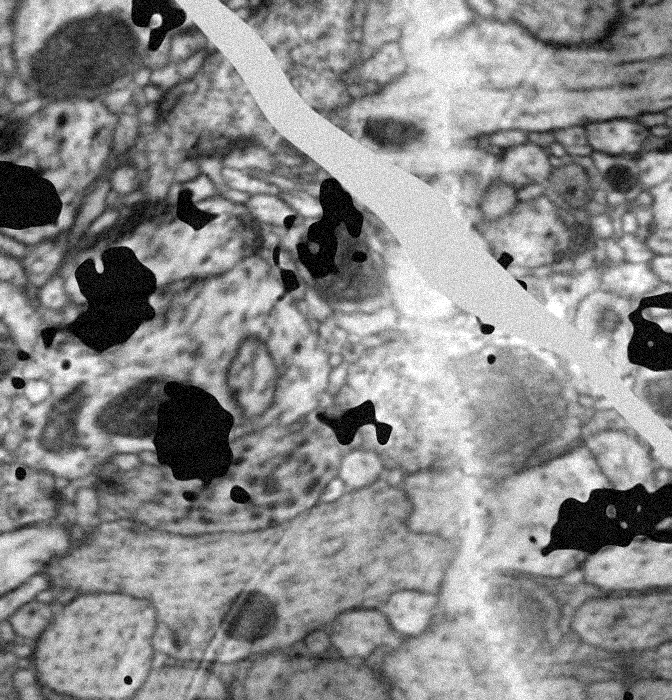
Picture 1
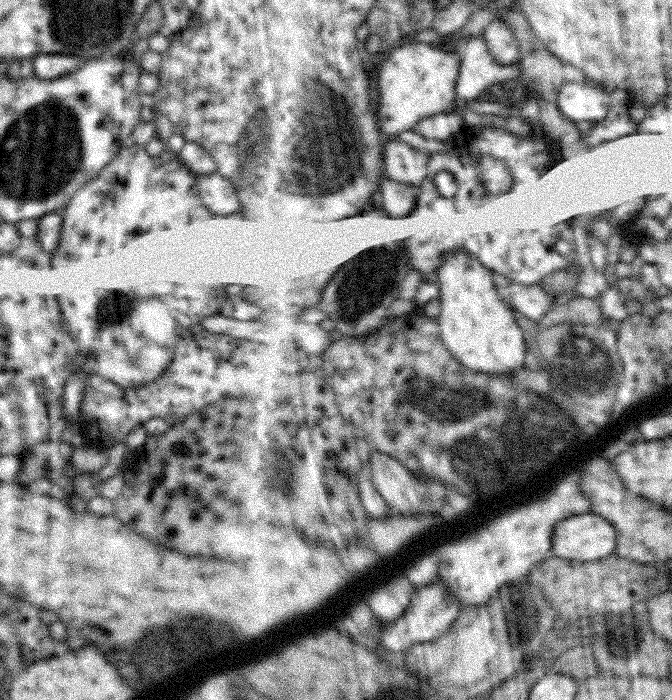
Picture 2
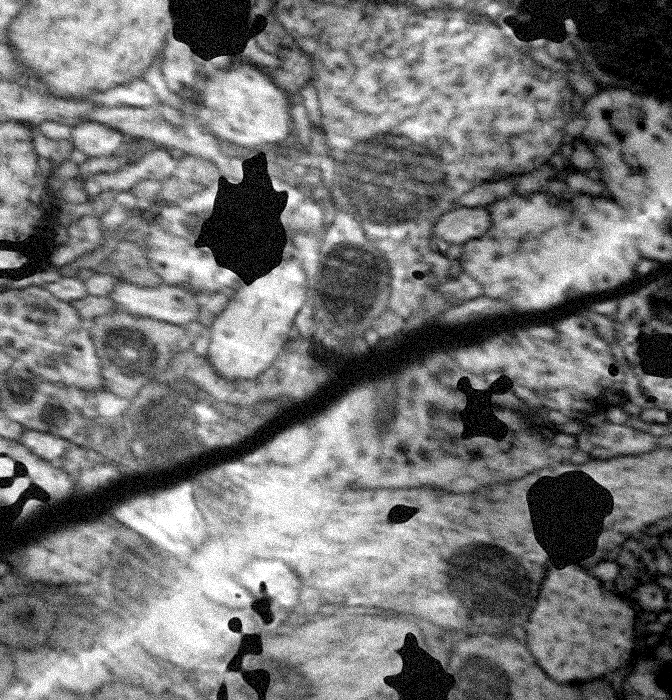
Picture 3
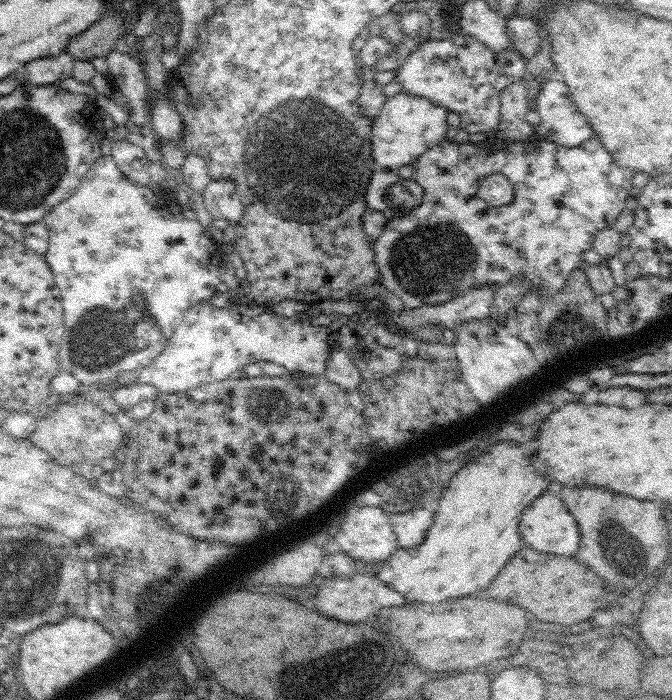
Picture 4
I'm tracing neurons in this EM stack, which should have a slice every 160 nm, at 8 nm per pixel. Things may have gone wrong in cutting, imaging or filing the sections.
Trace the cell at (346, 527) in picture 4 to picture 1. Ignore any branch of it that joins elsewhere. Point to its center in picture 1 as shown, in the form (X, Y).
(357, 633)

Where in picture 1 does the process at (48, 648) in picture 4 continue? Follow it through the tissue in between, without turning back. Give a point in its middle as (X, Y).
(101, 647)

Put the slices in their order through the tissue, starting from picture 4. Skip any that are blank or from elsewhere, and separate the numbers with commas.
4, 2, 3, 1

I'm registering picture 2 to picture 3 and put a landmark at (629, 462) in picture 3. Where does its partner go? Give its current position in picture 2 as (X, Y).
(40, 520)

